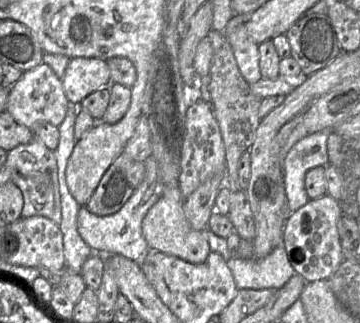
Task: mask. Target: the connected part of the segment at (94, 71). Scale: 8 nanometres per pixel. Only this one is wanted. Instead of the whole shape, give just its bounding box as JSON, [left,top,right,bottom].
[61,58,110,106]

